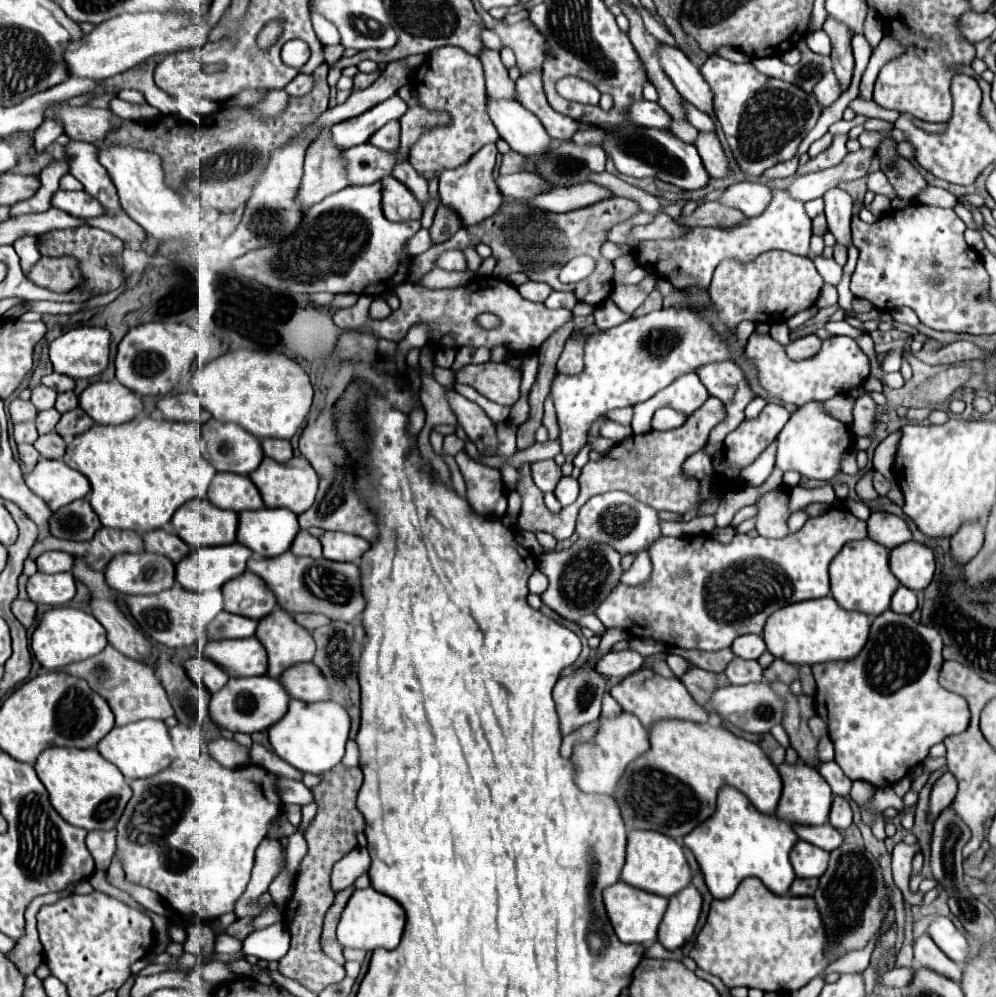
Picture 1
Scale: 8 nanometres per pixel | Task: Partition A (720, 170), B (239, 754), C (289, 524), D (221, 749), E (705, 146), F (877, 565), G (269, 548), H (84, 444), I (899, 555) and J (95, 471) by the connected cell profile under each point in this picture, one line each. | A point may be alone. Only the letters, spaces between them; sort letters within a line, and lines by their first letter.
A E
B D
C G
F
H J
I

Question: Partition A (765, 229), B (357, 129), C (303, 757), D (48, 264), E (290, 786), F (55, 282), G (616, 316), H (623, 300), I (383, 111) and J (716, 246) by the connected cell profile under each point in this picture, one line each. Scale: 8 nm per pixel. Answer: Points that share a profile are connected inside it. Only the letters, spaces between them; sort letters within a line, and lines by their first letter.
A J
B I
C
D F
E
G
H

